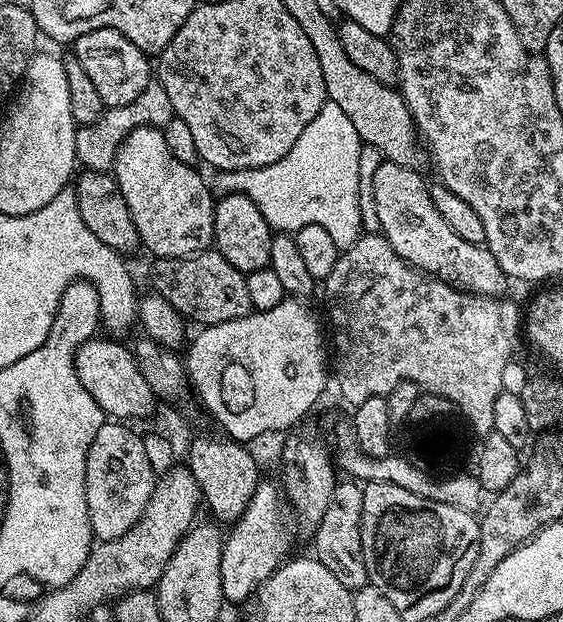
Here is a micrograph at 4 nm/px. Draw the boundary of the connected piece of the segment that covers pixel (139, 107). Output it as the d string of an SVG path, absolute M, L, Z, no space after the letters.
M151 81L144 89L144 93L140 93L140 97L136 97L136 101L128 101L128 105L119 107L106 107L102 116L96 121L79 126L76 133L78 163L88 171L109 172L113 168L116 153L120 149L124 137L128 137L128 133L132 133L132 129L137 127L163 128L172 118L175 118L175 114L172 109L172 101L168 101L168 93L164 93L161 83Z

